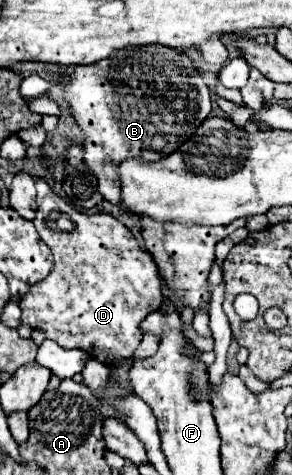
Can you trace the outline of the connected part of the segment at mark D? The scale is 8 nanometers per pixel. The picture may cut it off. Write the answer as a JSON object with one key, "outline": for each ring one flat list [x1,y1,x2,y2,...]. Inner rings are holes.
{"outline":[[38,180,36,188,38,212,34,224,40,238,54,254,54,268,48,278,34,284,20,298,18,304,22,308,22,324,28,324,30,328,40,328,46,338,58,342,62,348,82,348,102,364,124,362,132,358,142,340,140,322,162,304,162,280,152,256,140,248,140,244,134,240,134,234,114,216,78,212,72,206,72,200,60,198,46,180]]}

